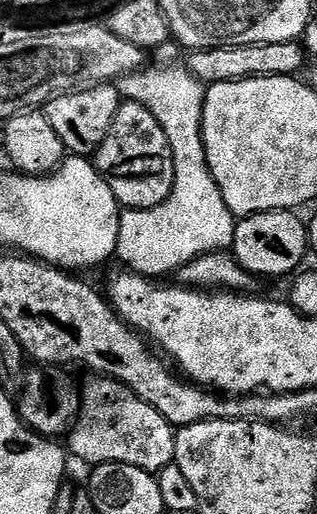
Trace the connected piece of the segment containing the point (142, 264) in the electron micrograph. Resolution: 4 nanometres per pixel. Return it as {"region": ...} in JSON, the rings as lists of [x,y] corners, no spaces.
{"region":[[[171,64],[168,68],[147,68],[140,67],[138,70],[132,70],[119,77],[117,87],[120,97],[137,102],[141,106],[145,106],[145,110],[149,110],[153,114],[153,118],[157,118],[157,122],[161,122],[161,130],[165,130],[165,138],[169,138],[169,146],[173,150],[173,158],[175,159],[175,181],[173,182],[173,190],[169,194],[169,198],[164,204],[158,204],[156,208],[140,208],[138,210],[127,210],[119,217],[119,233],[117,234],[117,246],[115,247],[115,256],[117,260],[123,263],[124,269],[130,270],[137,276],[145,276],[148,278],[167,278],[170,274],[178,273],[181,266],[185,266],[193,258],[204,256],[206,252],[222,252],[230,249],[233,238],[235,237],[235,225],[237,217],[229,210],[229,206],[225,206],[225,202],[221,198],[221,190],[217,186],[217,182],[213,182],[213,174],[209,170],[209,162],[205,158],[205,142],[203,141],[203,97],[205,95],[205,85],[195,76],[187,71],[186,67]]]}

